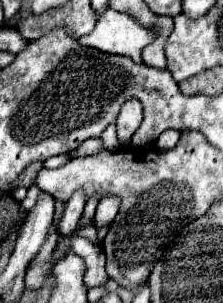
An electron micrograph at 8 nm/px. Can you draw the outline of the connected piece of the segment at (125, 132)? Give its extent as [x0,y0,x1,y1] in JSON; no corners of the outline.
[117,100,143,144]

